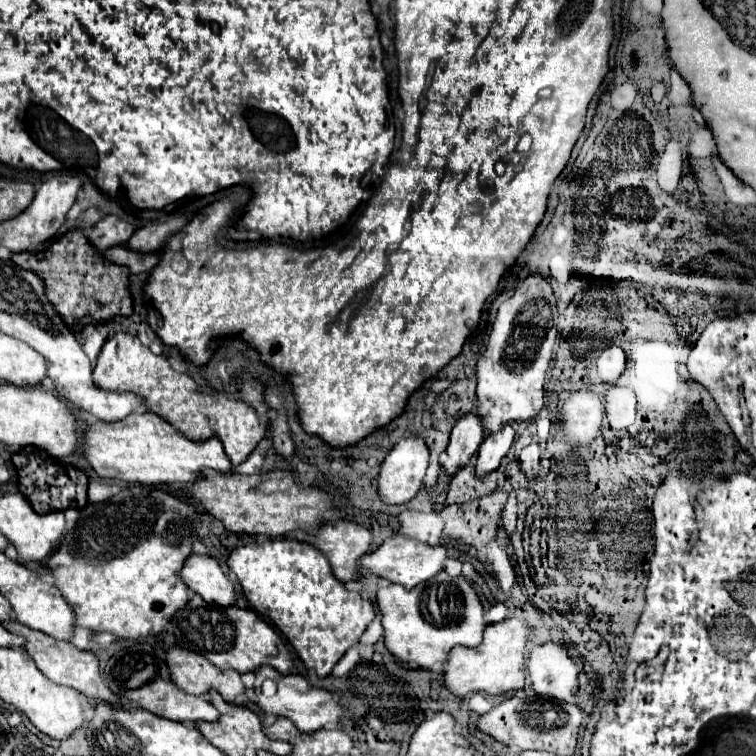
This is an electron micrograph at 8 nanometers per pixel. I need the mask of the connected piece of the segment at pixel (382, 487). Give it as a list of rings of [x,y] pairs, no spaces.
[[[420,437],[402,439],[384,459],[378,477],[378,495],[386,505],[408,503],[422,487],[428,469],[428,447]]]

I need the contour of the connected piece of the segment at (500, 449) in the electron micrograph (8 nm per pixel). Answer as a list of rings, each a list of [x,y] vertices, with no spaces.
[[[504,425],[500,431],[490,433],[480,449],[478,449],[478,457],[476,457],[476,477],[484,477],[492,471],[496,471],[502,463],[502,459],[506,457],[510,445],[514,441],[514,429],[510,425]]]

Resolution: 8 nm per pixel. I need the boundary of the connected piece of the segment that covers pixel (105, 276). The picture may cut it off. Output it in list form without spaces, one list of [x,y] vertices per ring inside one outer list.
[[[80,229],[62,235],[58,241],[54,241],[46,249],[46,253],[38,255],[38,257],[32,253],[12,253],[12,259],[20,267],[32,269],[44,281],[46,297],[50,297],[50,303],[54,305],[56,313],[76,333],[82,331],[88,325],[88,321],[104,323],[118,315],[120,317],[132,315],[128,269],[104,261],[102,255],[84,239],[84,233]]]

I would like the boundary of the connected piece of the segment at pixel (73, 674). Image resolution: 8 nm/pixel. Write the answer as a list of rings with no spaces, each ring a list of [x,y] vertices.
[[[4,621],[4,625],[6,625],[6,629],[8,629],[10,633],[16,633],[16,635],[24,635],[24,637],[26,637],[26,645],[24,645],[26,653],[34,659],[34,663],[38,665],[38,669],[40,669],[50,681],[54,681],[54,683],[58,683],[58,685],[68,685],[68,687],[72,687],[72,689],[84,693],[84,695],[90,697],[90,699],[106,701],[106,703],[110,703],[110,705],[120,705],[120,699],[108,689],[106,681],[102,679],[100,669],[98,669],[98,659],[96,659],[94,653],[90,653],[90,651],[80,651],[80,649],[76,649],[76,647],[74,647],[72,643],[68,643],[68,641],[58,641],[58,639],[54,639],[54,637],[42,633],[42,631],[30,629],[30,627],[26,627],[26,625],[18,623],[18,621]]]

